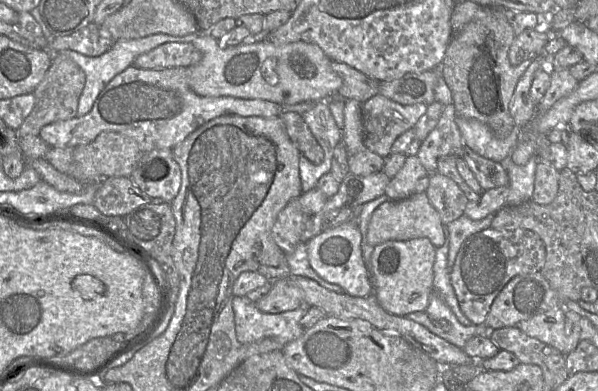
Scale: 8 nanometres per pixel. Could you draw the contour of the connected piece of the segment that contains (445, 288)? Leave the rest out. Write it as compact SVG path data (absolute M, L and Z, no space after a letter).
M443 225L445 241L441 247L436 248L435 262L433 266L434 293L438 294L441 299L449 306L458 321L464 326L473 325L472 322L463 314L460 309L456 294L450 281L450 273L448 268L449 253L449 229L448 225Z

